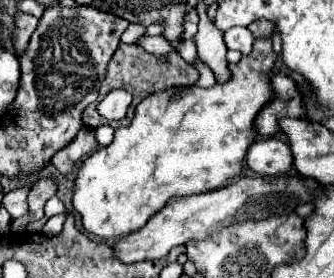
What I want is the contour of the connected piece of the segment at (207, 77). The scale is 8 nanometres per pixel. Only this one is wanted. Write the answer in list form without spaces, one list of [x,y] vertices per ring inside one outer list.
[[[195,57],[193,67],[199,71],[199,81],[197,81],[199,87],[211,87],[211,85],[215,85],[215,75],[213,75],[213,71],[211,71],[199,57]]]

